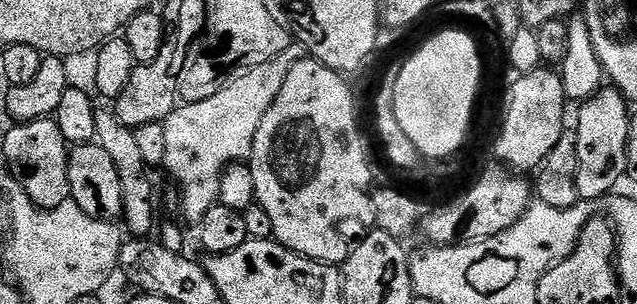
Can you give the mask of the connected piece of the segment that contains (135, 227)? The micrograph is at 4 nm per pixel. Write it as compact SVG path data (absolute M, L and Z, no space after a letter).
M112 109L97 110L94 125L96 139L100 147L106 149L107 155L113 159L114 169L118 169L118 181L122 181L122 205L124 206L122 223L126 231L128 226L127 234L132 237L151 236L158 223L156 203L152 200L152 179L148 176L151 175L150 168L146 165L146 160L142 158L135 130L122 125L122 121L118 121L116 112Z

